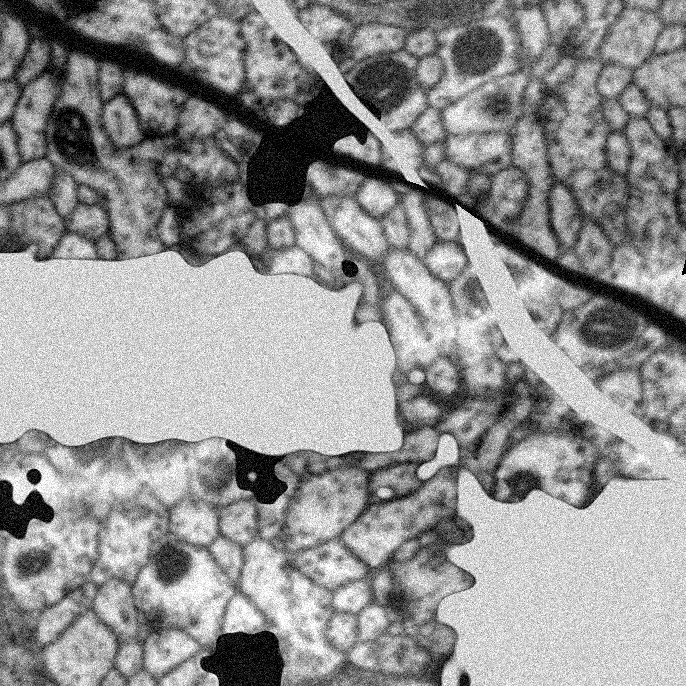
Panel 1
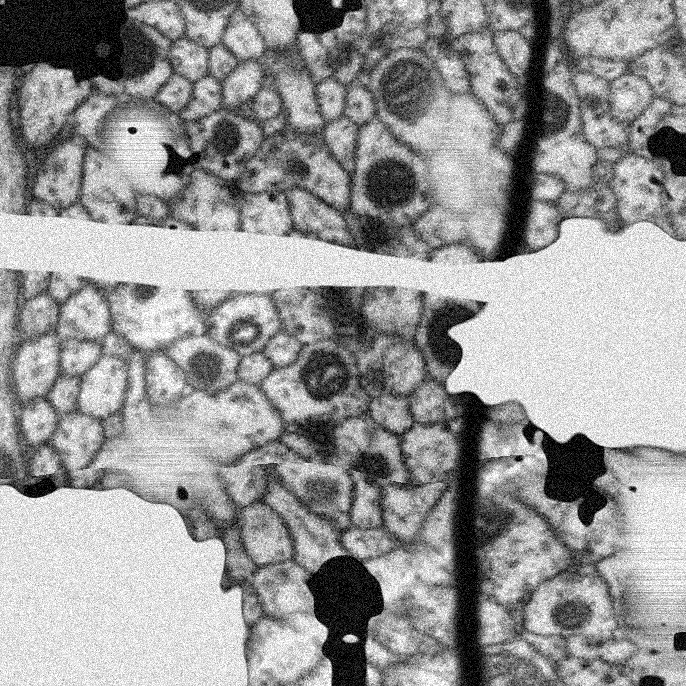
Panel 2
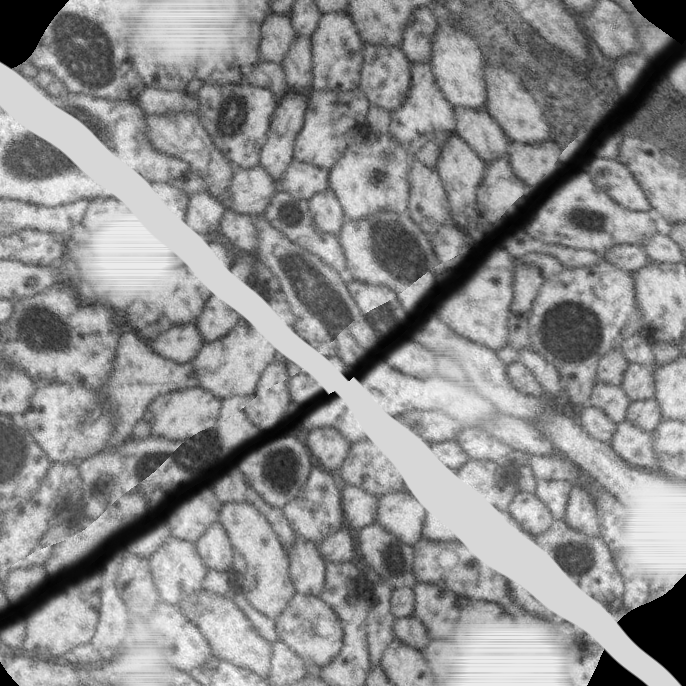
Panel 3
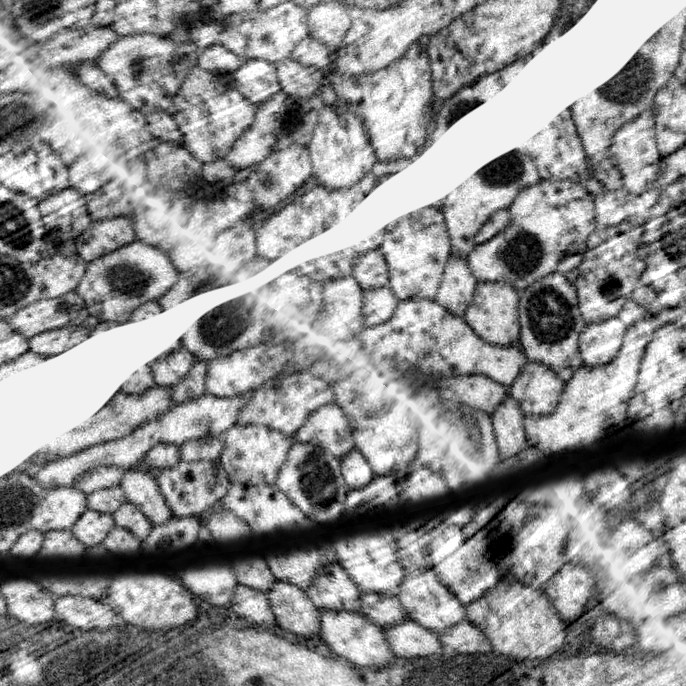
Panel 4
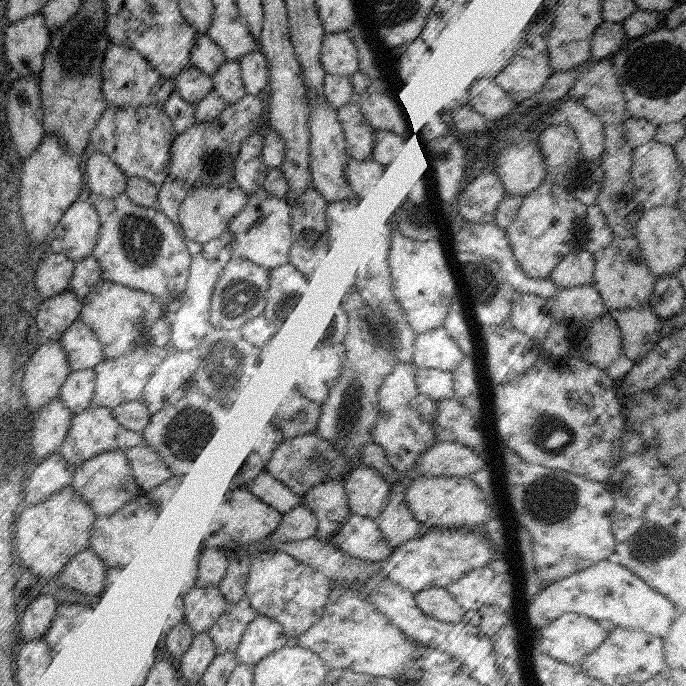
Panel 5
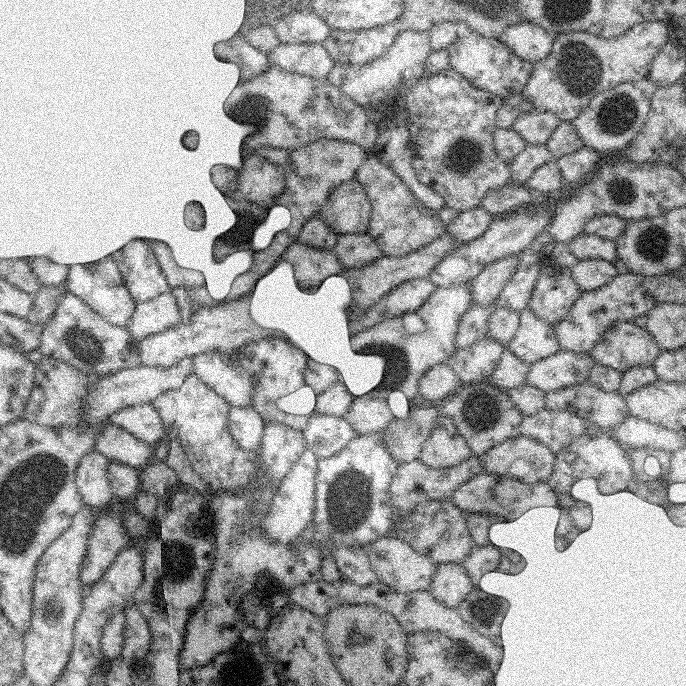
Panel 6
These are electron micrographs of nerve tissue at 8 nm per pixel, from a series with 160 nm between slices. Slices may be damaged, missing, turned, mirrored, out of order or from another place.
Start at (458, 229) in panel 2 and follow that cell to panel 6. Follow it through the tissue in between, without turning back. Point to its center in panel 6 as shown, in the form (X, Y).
(440, 382)

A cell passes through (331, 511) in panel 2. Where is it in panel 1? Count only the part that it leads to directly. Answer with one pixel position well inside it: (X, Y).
(238, 522)

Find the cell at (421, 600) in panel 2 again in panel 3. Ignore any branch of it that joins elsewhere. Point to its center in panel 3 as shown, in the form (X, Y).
(105, 211)

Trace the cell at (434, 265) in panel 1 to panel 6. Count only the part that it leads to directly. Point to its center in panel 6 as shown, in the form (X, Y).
(444, 446)

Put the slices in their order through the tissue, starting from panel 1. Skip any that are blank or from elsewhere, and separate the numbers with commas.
1, 6, 3, 5, 4, 2

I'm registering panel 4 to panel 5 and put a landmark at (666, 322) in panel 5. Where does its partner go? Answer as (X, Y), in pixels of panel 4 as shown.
(318, 3)

